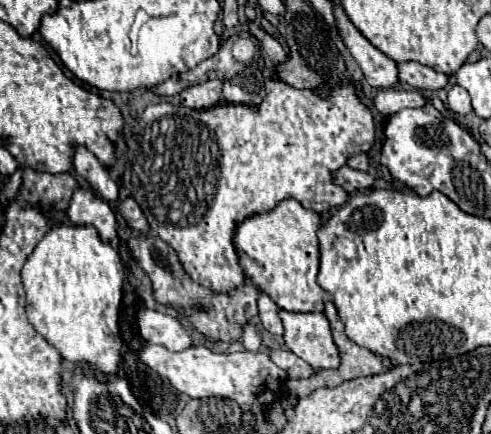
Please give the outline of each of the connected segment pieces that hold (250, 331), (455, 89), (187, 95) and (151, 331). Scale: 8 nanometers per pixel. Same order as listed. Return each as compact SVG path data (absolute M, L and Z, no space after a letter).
M251 323L245 325L245 329L243 329L243 337L241 337L241 343L245 345L247 351L259 351L259 347L261 347L261 339L259 339L257 329L255 329Z
M453 85L453 87L449 89L447 105L449 105L449 109L451 109L453 113L457 113L457 115L467 115L467 113L473 111L469 93L467 93L463 87L459 87L459 85Z
M205 81L181 91L181 103L191 109L209 109L221 103L221 81Z
M141 309L137 313L137 327L139 327L139 335L147 343L163 345L169 351L183 351L191 345L191 339L183 331L181 323L175 317L163 315L159 311Z

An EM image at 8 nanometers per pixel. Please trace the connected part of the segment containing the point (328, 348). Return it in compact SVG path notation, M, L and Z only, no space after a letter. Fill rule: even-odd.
M279 311L283 321L285 345L315 371L339 365L339 351L333 343L329 321L323 313Z

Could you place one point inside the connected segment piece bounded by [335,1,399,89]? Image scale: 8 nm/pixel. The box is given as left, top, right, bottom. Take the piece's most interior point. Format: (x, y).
(380, 71)

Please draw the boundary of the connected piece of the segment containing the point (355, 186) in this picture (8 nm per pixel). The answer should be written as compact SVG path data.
M343 167L343 169L337 171L337 175L335 175L335 183L339 183L347 193L355 193L355 191L371 189L371 187L375 185L375 179L373 179L369 173Z

